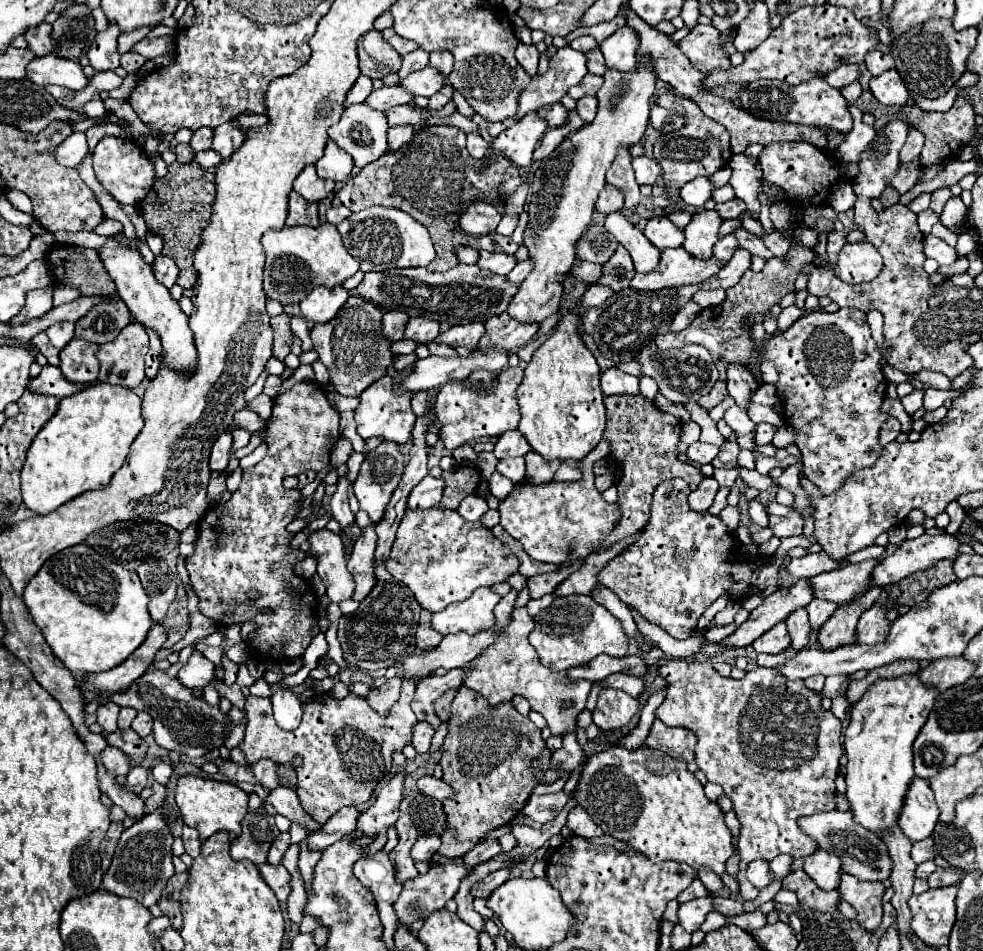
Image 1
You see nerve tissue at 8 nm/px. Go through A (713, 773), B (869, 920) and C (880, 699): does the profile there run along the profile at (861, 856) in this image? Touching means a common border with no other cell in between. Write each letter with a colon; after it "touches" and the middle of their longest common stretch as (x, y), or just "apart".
A: touches (806, 833)
B: touches (859, 878)
C: touches (863, 826)

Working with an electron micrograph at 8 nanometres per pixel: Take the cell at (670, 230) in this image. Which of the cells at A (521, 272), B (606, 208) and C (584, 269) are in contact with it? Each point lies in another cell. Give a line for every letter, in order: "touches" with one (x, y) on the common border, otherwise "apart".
A: apart
B: apart
C: apart

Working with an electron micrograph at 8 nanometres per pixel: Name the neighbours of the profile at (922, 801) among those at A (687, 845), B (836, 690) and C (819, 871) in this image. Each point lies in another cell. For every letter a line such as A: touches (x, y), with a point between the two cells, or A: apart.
A: apart
B: apart
C: apart

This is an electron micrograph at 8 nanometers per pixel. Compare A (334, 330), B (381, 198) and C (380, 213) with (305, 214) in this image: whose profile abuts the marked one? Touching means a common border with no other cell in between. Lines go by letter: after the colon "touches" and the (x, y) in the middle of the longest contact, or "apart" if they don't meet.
A: apart
B: apart
C: apart

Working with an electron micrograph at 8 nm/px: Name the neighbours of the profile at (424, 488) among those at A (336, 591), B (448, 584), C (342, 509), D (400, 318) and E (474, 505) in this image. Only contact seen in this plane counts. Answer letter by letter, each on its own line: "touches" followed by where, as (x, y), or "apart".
A: apart
B: touches (421, 508)
C: apart
D: apart
E: apart

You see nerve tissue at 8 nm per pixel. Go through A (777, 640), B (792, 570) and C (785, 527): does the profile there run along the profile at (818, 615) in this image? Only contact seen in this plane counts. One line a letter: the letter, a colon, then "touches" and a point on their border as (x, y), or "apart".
A: apart
B: apart
C: apart

